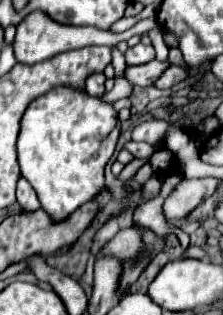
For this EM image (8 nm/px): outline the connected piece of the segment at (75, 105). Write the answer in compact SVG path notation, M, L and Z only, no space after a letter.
M64 86L50 90L48 94L36 98L28 106L18 136L18 160L22 176L36 190L40 206L52 218L52 222L66 220L76 208L94 200L104 190L104 166L114 154L118 140L116 124L118 124L118 112L102 98L92 98L86 92L78 92Z

